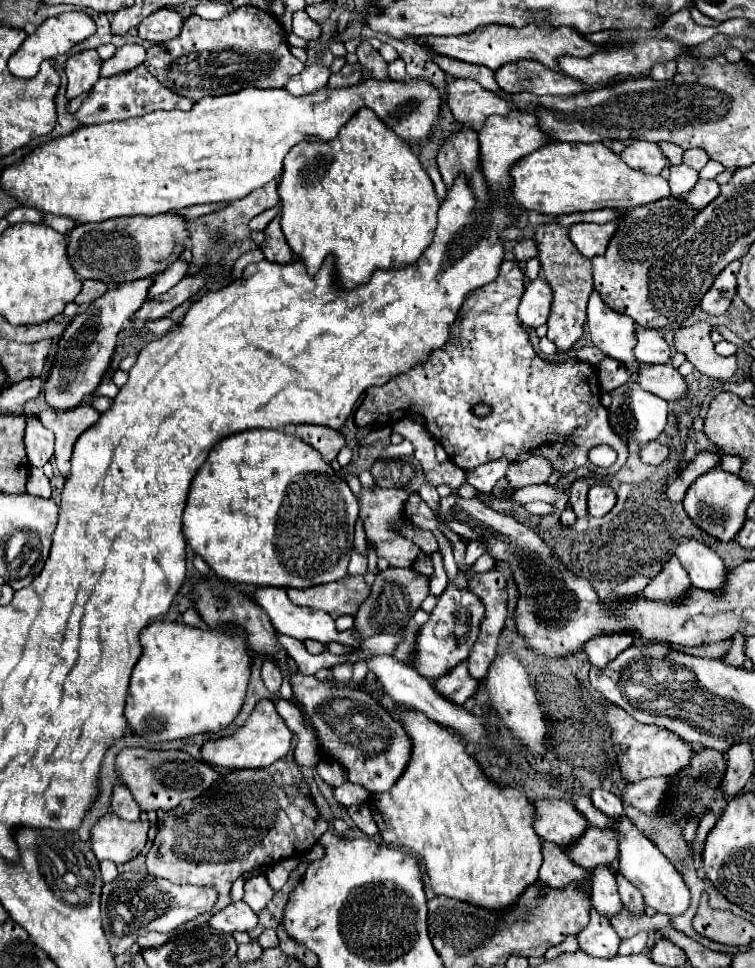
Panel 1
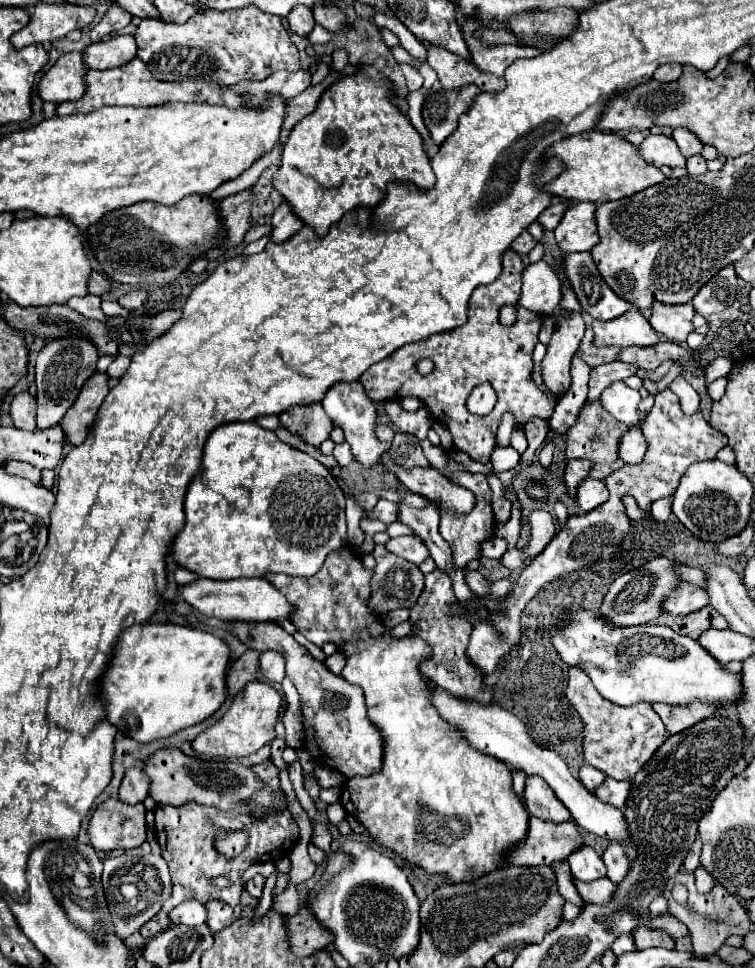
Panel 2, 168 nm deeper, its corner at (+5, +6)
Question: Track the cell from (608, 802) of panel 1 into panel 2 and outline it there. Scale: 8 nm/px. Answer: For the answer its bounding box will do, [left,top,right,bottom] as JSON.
[579,765,607,791]

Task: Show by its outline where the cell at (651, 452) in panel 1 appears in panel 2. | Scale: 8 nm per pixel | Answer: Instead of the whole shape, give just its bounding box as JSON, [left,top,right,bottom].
[619,427,647,463]

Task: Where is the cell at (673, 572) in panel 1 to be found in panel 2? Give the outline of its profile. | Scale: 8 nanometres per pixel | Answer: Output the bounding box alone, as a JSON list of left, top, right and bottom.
[663,581,709,615]

